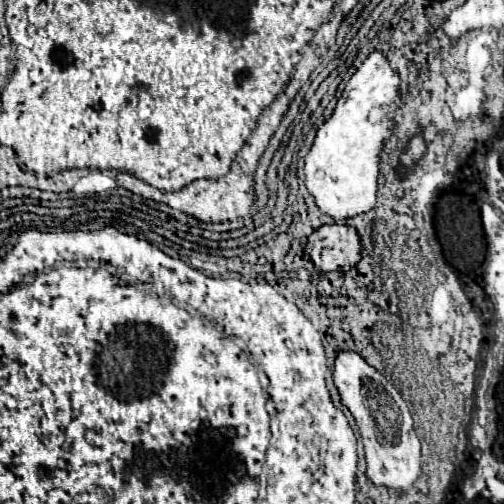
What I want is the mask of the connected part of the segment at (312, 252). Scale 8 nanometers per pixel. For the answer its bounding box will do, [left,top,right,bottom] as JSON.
[307,224,361,272]

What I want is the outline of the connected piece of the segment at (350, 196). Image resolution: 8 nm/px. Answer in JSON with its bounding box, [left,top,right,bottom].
[305,50,401,220]

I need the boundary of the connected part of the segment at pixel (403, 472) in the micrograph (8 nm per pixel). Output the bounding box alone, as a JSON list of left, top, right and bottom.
[333,350,421,494]

